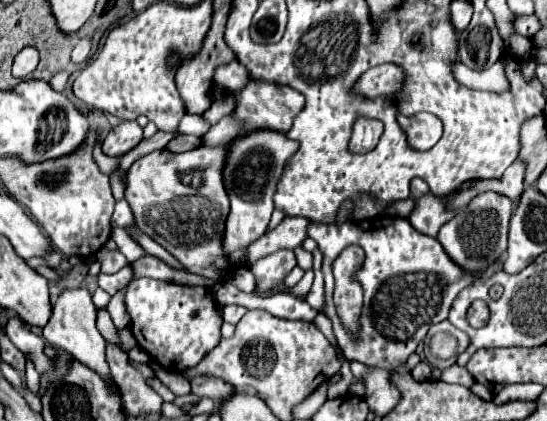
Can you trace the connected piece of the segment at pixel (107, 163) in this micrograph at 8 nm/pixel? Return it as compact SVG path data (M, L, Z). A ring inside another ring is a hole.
M97 134L97 146L95 146L95 162L99 164L99 168L105 172L105 174L111 174L113 168L117 168L117 158L109 158L101 152L101 140L99 140L99 134Z

